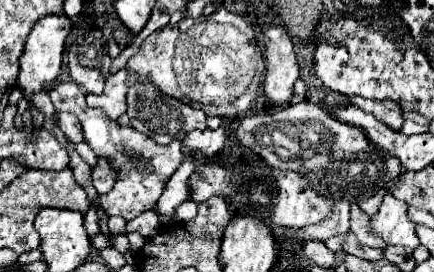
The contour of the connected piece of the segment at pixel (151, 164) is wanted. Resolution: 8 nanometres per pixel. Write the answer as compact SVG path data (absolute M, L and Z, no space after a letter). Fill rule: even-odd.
M63 81L53 91L49 91L49 97L57 111L69 111L69 113L77 115L77 119L83 125L85 143L95 151L97 157L105 157L105 159L99 159L97 165L91 169L91 183L97 189L97 193L101 195L99 205L105 209L105 213L121 215L125 221L131 221L137 215L153 209L157 199L163 193L165 183L169 181L169 177L175 173L175 169L185 159L185 153L181 151L181 141L173 141L169 145L159 145L153 139L149 139L147 135L133 129L131 125L123 127L123 125L111 121L101 109L91 109L85 103L85 93L75 83ZM113 173L117 175L117 181L115 181Z

